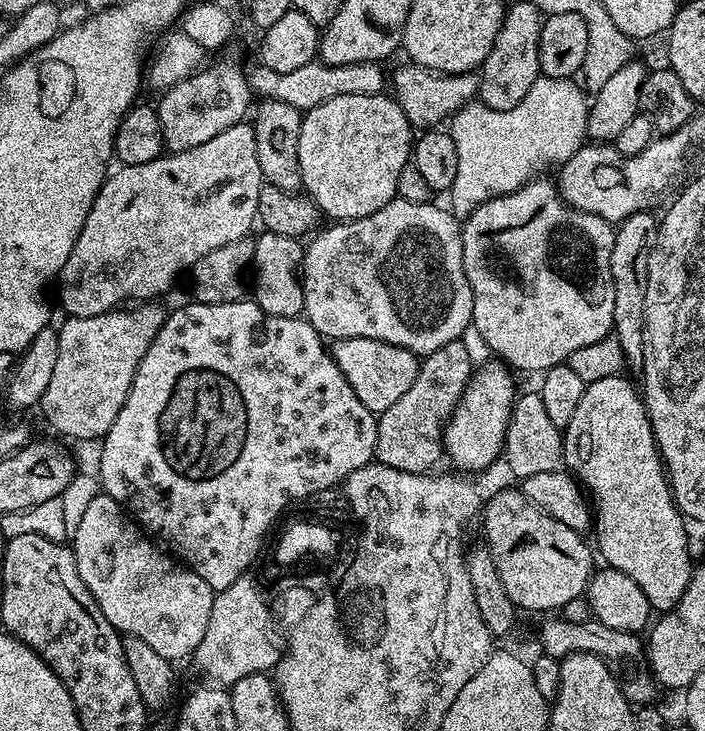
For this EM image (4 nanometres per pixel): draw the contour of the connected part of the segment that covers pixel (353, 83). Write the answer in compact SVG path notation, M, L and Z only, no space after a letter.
M367 60L361 64L334 66L323 62L313 62L302 66L299 70L290 70L290 74L278 74L270 70L270 66L257 63L256 68L248 68L246 75L248 85L257 97L290 102L301 114L310 111L322 102L330 102L330 98L338 98L342 94L370 94L379 96L386 88L386 72L379 63Z

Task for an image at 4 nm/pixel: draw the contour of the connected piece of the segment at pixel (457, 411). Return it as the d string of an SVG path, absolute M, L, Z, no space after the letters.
M503 362L492 363L496 364L484 364L481 368L479 365L473 371L470 383L443 428L443 451L447 459L452 459L456 467L453 469L464 474L484 472L496 459L501 459L512 403L518 395L509 365Z

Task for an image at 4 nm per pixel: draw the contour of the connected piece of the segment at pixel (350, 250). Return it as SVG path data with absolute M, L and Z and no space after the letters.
M397 198L391 200L386 206L374 210L374 214L369 216L363 216L357 220L333 223L328 226L332 228L326 229L325 232L317 231L307 241L302 265L302 283L304 285L303 315L319 330L321 336L332 342L345 340L346 338L378 338L382 342L390 342L394 346L402 346L406 350L417 354L427 354L438 350L448 342L461 339L465 335L463 332L469 331L472 322L472 291L470 290L470 282L466 278L466 270L462 262L461 225L458 223L457 217L447 207L444 208L439 208L436 202L419 204L418 202L406 202Z

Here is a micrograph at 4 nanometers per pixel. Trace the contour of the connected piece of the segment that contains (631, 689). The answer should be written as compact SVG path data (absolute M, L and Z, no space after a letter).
M557 618L557 620L548 620L541 626L540 644L544 647L541 648L543 655L552 656L557 661L561 661L575 652L594 654L598 658L602 658L602 662L606 662L610 674L614 674L614 678L620 684L629 704L648 706L655 701L652 699L655 698L656 692L658 693L658 685L648 666L645 641L635 632L610 630L610 626L602 626L602 622L598 622L595 618L581 624Z

